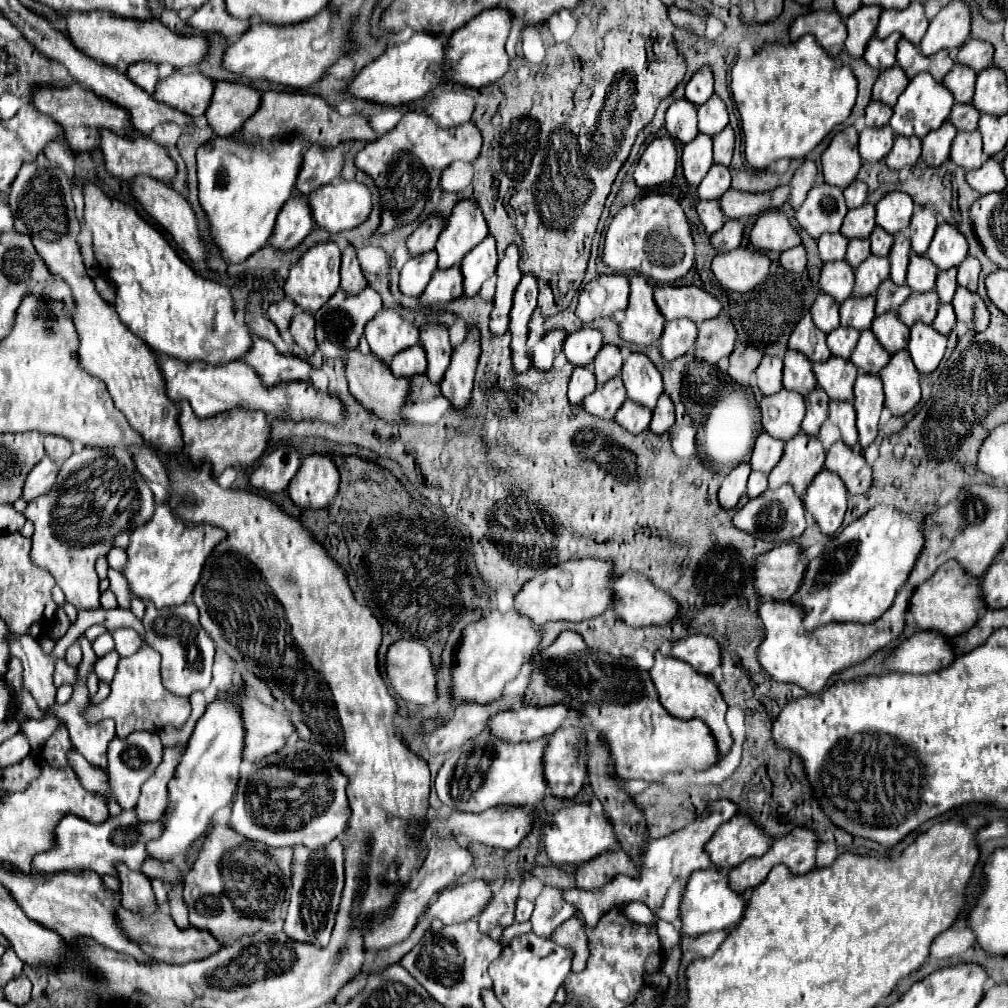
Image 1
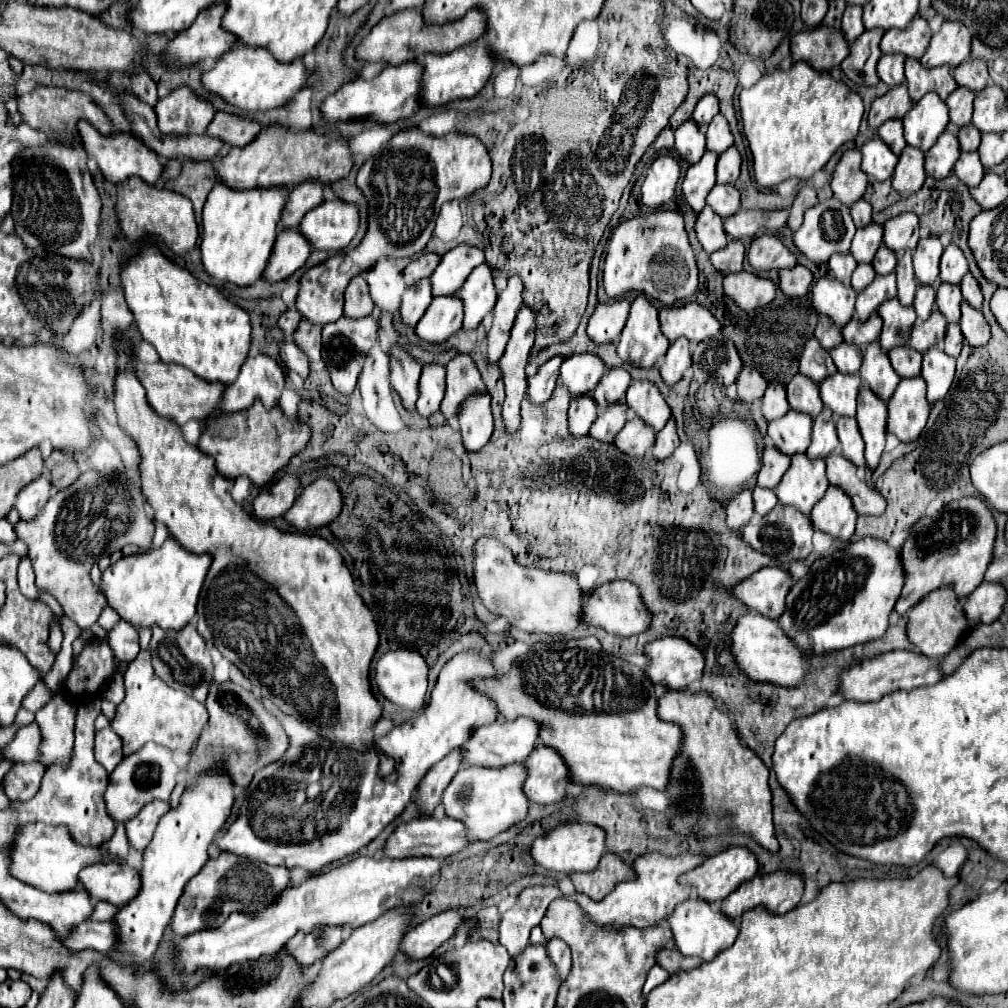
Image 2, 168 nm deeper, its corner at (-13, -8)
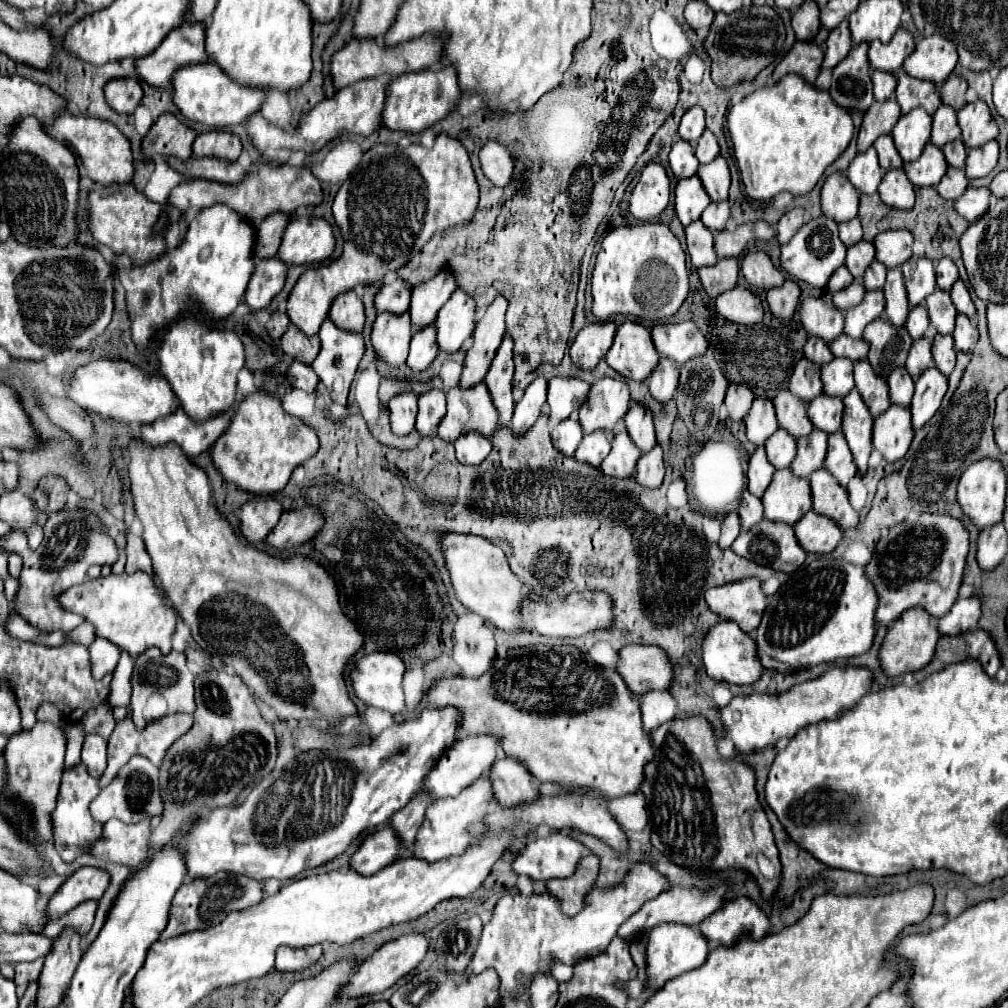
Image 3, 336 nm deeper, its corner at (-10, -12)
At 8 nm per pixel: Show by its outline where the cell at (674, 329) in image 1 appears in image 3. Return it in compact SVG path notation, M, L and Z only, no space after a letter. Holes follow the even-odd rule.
M661 357L659 365L653 369L653 373L647 379L647 383L649 383L651 395L657 401L669 401L673 397L673 393L677 391L677 387L679 387L677 363L667 359L667 357Z

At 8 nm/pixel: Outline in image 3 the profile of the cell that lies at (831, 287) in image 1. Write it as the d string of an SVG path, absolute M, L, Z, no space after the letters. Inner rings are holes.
M807 297L801 303L801 323L809 335L821 337L823 341L833 341L843 333L843 311L833 303L827 303L817 297Z

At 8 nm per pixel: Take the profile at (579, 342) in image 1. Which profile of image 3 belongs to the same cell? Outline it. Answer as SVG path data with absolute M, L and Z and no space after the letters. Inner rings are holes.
M553 377L549 381L547 403L549 415L553 421L567 419L573 411L577 411L587 399L591 385L579 377Z

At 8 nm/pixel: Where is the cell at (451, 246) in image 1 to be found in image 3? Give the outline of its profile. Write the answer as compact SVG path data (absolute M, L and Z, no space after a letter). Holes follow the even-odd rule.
M441 269L435 277L417 285L413 289L409 307L413 329L417 331L419 327L433 323L439 309L447 303L447 299L455 289L457 289L457 277L449 269Z

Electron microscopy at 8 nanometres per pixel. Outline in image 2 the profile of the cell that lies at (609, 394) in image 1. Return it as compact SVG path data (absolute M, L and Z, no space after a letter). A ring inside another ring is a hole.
M618 403L618 405L608 405L608 407L598 415L598 419L592 423L588 435L590 435L592 439L596 439L596 441L612 443L624 423L626 423L624 407L622 407L620 403Z

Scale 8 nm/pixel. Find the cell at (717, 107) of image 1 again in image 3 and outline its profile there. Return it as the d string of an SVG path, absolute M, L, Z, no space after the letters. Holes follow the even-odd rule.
M705 129L703 135L699 137L697 141L697 147L695 147L695 155L701 163L711 163L717 155L719 155L719 143L717 143L717 137Z

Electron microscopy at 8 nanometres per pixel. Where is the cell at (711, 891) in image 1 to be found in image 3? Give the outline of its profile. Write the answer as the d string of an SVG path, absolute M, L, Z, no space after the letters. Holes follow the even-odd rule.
M661 923L653 927L647 935L647 989L659 989L665 981L693 971L707 961L709 943L697 929L697 925L683 923Z

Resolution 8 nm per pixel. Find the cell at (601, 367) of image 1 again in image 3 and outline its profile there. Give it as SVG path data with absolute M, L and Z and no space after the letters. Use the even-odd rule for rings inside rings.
M603 377L595 385L591 385L587 401L579 409L579 423L585 433L593 433L597 429L611 431L615 421L621 419L629 409L629 389L621 379Z

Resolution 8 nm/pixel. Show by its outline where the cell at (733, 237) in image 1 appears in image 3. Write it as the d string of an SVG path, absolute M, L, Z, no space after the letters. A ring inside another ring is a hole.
M723 257L715 265L699 269L701 283L709 293L709 297L717 297L723 291L729 291L731 287L735 287L737 275L739 275L739 261L735 257Z

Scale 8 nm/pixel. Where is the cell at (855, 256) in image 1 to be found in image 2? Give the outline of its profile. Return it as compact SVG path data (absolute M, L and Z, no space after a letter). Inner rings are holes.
M860 263L860 265L856 267L856 271L852 273L852 281L850 281L850 285L856 289L856 293L860 293L862 289L866 289L866 287L874 281L874 277L876 277L876 273L874 273L872 265L864 265L864 263Z

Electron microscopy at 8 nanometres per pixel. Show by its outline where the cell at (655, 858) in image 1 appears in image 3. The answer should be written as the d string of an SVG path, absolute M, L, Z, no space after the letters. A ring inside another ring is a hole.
M633 863L623 883L611 889L591 889L587 895L587 907L569 917L561 913L561 901L551 893L533 893L533 895L505 895L497 901L493 909L493 919L483 927L483 935L479 941L479 949L475 949L475 957L467 971L483 971L493 967L499 973L499 1001L497 1007L503 1007L505 997L517 997L521 991L521 983L517 981L517 973L523 973L527 981L533 979L537 971L549 971L547 959L559 957L563 963L573 965L577 959L595 957L617 937L619 927L641 909L641 905L653 897L657 897L663 889L669 887L669 879L649 863Z

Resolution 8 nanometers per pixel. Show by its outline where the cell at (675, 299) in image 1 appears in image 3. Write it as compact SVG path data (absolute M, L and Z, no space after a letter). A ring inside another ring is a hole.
M695 321L683 323L657 323L651 327L655 349L663 357L671 357L677 363L689 361L707 351L709 341L701 333Z

